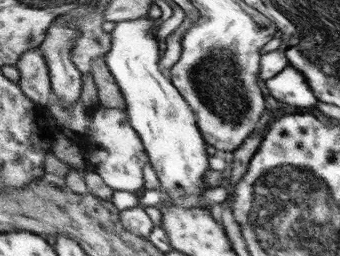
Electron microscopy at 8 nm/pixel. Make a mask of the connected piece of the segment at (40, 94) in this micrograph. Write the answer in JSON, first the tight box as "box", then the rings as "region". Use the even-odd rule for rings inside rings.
{"box":[17,46,53,108],"region":[[[39,46],[25,52],[17,65],[21,79],[19,83],[25,93],[44,108],[52,100],[53,87],[51,84],[50,68],[45,52]]]}

